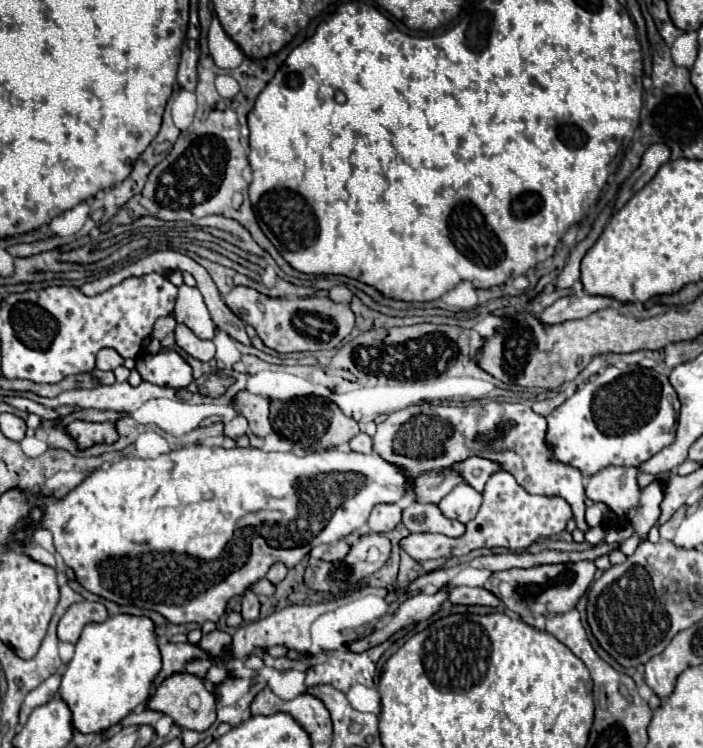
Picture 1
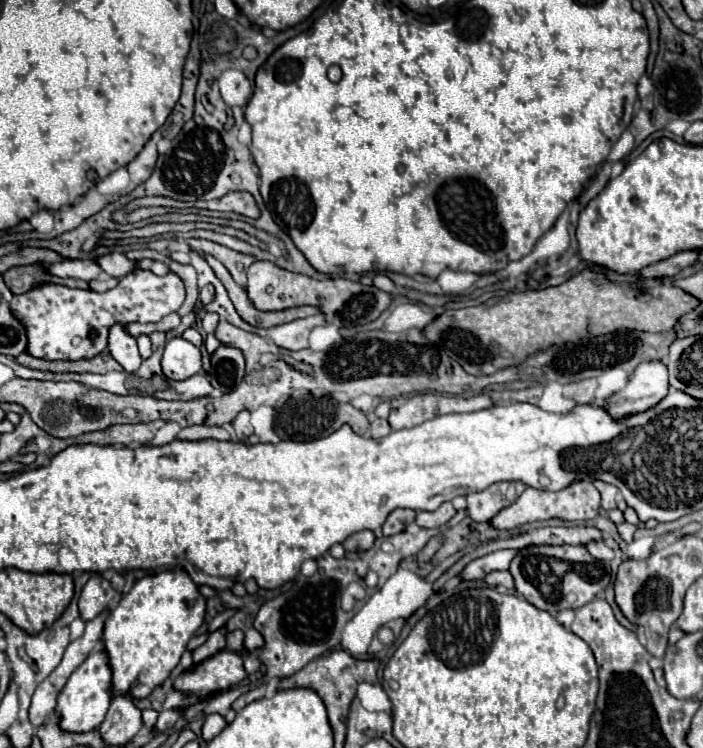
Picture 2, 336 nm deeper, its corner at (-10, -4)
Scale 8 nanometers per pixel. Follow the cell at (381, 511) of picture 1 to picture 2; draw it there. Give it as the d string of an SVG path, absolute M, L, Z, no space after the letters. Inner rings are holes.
M396 508L394 512L390 512L390 516L386 518L384 526L382 526L382 532L384 536L394 536L398 532L402 532L408 524L412 524L416 518L416 512L414 510L404 510L404 508Z

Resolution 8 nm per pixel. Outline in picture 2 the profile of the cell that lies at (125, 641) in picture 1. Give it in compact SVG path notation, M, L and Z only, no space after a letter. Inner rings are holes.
M164 568L136 580L132 590L124 594L118 606L110 612L104 626L104 646L108 650L110 666L112 666L112 690L132 692L136 700L146 698L176 668L182 652L186 650L188 640L202 626L204 614L206 614L206 598L200 594L198 584L192 582L192 578L184 568Z

